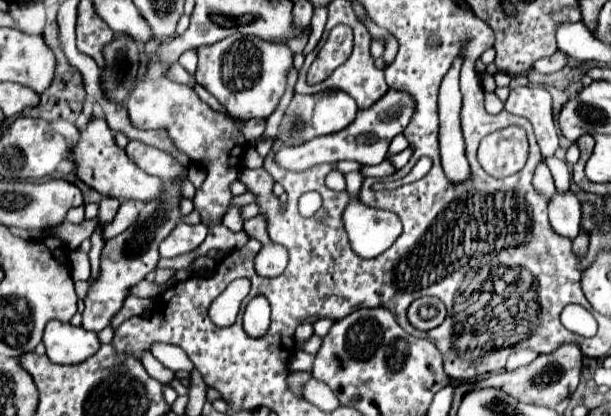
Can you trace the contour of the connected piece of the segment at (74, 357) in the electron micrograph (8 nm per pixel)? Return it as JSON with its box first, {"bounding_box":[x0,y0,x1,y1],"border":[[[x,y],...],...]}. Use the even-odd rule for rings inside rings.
{"bounding_box":[43,321,101,365],"border":[[[61,321],[47,323],[43,343],[47,347],[49,359],[59,365],[83,363],[87,357],[95,355],[97,349],[101,347],[97,333]]]}

